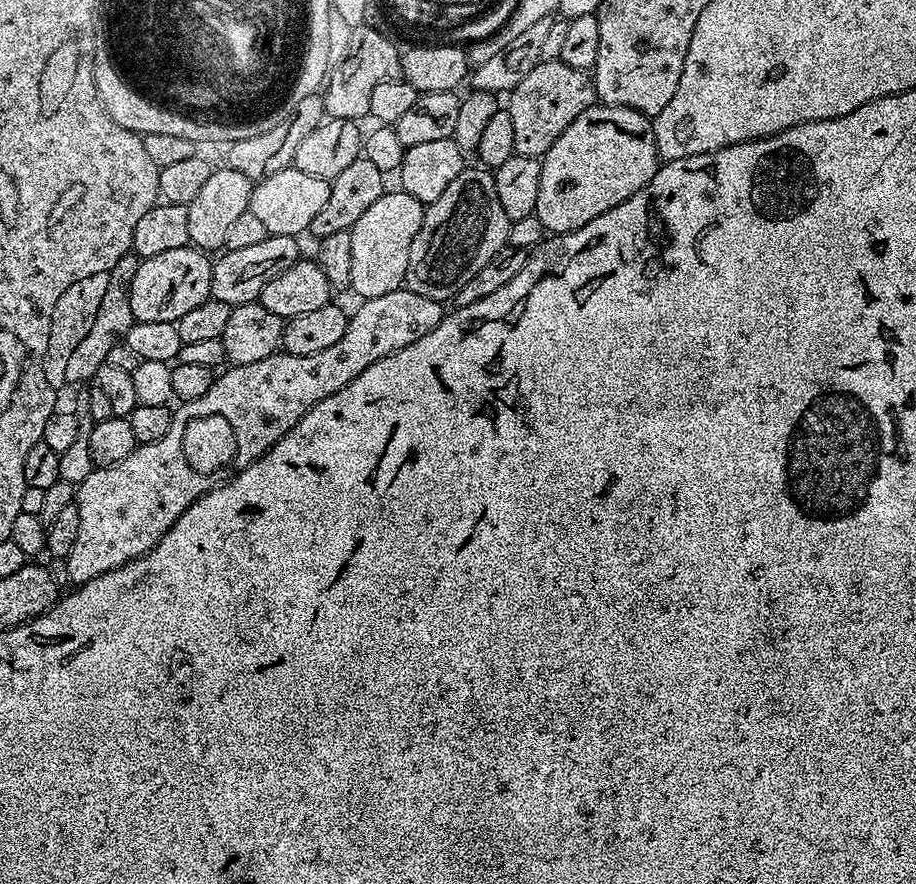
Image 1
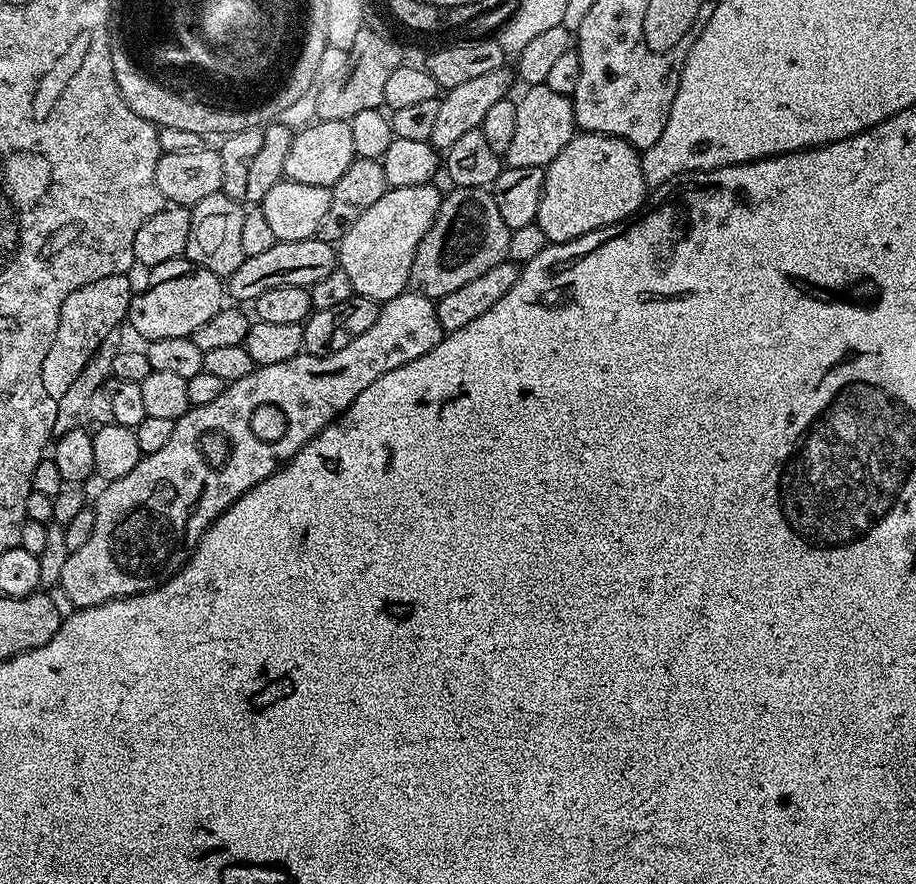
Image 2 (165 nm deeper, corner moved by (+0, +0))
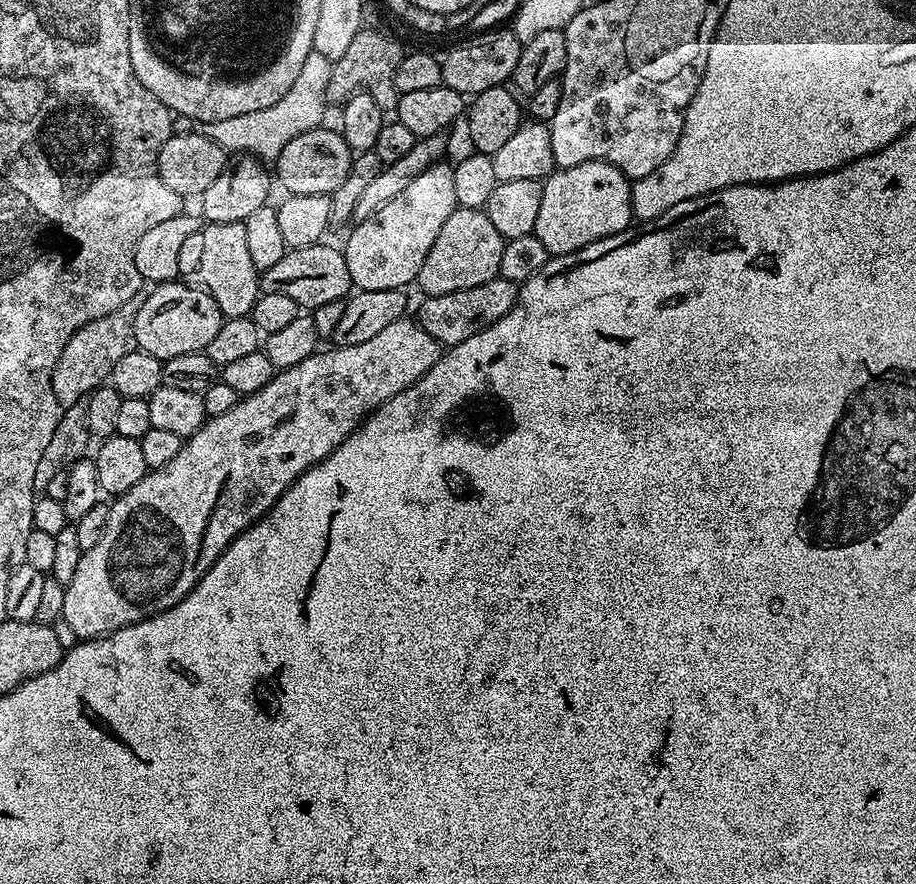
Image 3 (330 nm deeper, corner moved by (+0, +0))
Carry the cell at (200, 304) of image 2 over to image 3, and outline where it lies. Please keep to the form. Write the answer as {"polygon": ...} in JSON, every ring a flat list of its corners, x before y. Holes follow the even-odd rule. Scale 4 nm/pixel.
{"polygon":[[179,279,155,285,151,291,148,297,145,295,139,301,136,316,132,320,135,347,146,354,154,354,154,358,162,362,178,358,178,354,207,350,226,319,218,310,218,302,214,302,211,294,205,288,185,284]]}

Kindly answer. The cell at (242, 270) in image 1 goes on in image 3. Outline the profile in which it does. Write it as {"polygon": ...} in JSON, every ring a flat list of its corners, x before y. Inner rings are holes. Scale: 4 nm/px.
{"polygon":[[328,242,290,248,275,266,270,266,270,270,260,273,261,293,286,294,294,298,294,302,298,302,304,310,325,306,335,299,343,300,353,291,353,288,343,251,339,247,331,248]]}

